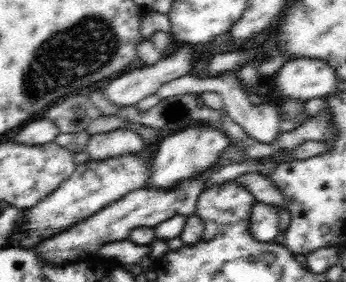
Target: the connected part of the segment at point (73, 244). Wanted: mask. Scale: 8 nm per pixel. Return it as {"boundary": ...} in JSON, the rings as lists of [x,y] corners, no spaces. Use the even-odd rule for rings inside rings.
{"boundary":[[[230,143],[224,150],[223,154],[219,154],[217,161],[214,161],[207,169],[197,172],[195,175],[192,175],[190,178],[183,180],[182,182],[176,183],[173,187],[164,188],[164,187],[146,187],[138,188],[134,192],[130,191],[126,196],[116,200],[114,204],[106,206],[104,210],[96,212],[92,216],[78,222],[74,225],[74,228],[70,230],[65,230],[62,234],[56,234],[56,236],[48,237],[47,240],[40,241],[36,246],[36,251],[46,259],[46,261],[52,261],[54,263],[70,263],[77,262],[78,260],[85,259],[88,256],[95,254],[100,245],[117,241],[124,240],[129,235],[129,230],[136,228],[138,226],[149,226],[155,227],[157,224],[168,220],[172,216],[190,216],[195,214],[195,208],[197,205],[197,200],[199,194],[206,188],[206,182],[214,176],[216,170],[222,170],[224,166],[230,166],[230,164],[240,164],[244,161],[247,161],[249,156],[246,155],[246,149],[240,145],[240,143]]]}

